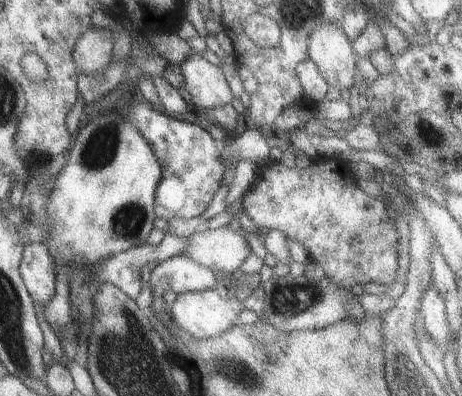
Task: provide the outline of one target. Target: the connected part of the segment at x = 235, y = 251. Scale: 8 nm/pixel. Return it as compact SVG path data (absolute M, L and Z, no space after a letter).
M226 225L204 231L195 231L186 238L186 245L180 252L181 255L198 262L208 269L221 272L223 280L238 271L240 264L251 254L250 246L239 231L232 231Z

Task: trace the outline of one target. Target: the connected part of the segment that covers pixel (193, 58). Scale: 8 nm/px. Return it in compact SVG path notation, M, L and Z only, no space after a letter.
M189 54L177 66L194 110L229 105L234 98L225 82L222 69L203 59L200 54Z

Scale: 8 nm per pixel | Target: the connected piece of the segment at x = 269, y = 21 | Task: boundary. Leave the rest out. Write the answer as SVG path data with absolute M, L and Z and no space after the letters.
M249 13L242 22L245 36L259 49L273 48L280 41L276 20L261 13Z

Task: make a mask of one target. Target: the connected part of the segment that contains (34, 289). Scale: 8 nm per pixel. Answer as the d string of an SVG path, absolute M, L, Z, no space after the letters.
M25 243L18 271L34 304L44 305L55 294L56 264L44 244Z

